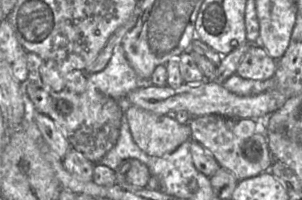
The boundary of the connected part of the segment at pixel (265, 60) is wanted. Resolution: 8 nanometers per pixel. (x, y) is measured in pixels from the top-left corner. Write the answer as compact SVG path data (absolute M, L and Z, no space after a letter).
M253 45L243 56L236 75L250 80L267 80L275 76L277 60L271 58L266 50Z

